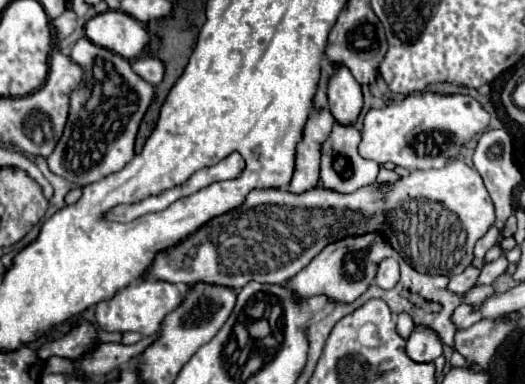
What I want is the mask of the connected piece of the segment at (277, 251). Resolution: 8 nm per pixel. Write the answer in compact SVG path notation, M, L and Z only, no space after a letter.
M450 159L442 169L410 171L410 175L400 177L388 187L372 183L354 193L328 191L324 187L314 187L300 195L286 189L252 189L238 209L226 211L198 231L188 235L178 245L160 251L142 279L158 279L168 283L180 283L192 287L196 283L216 283L220 287L232 287L238 291L250 281L258 283L284 283L302 271L328 243L336 243L348 235L380 233L390 245L410 263L416 271L428 275L456 275L462 273L472 263L474 243L488 231L494 223L494 205L480 179L480 175L460 159Z

